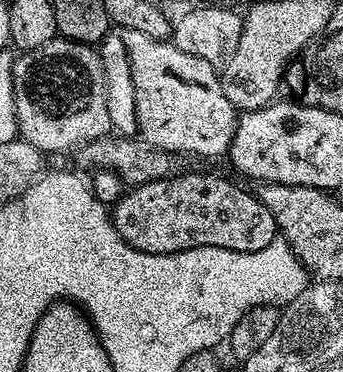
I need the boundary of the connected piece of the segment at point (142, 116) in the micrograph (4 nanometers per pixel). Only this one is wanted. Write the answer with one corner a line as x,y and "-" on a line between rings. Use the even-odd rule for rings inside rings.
122,28
114,32
106,35
105,43
111,50
128,50
127,66
131,69
131,82
135,85
135,126
139,129
139,141
157,150
171,150
183,156
200,154
203,158
219,158
223,154
224,157
231,149
237,111
229,100
225,100
216,67
197,56
189,56
189,52
181,52
170,41
145,36
145,32

